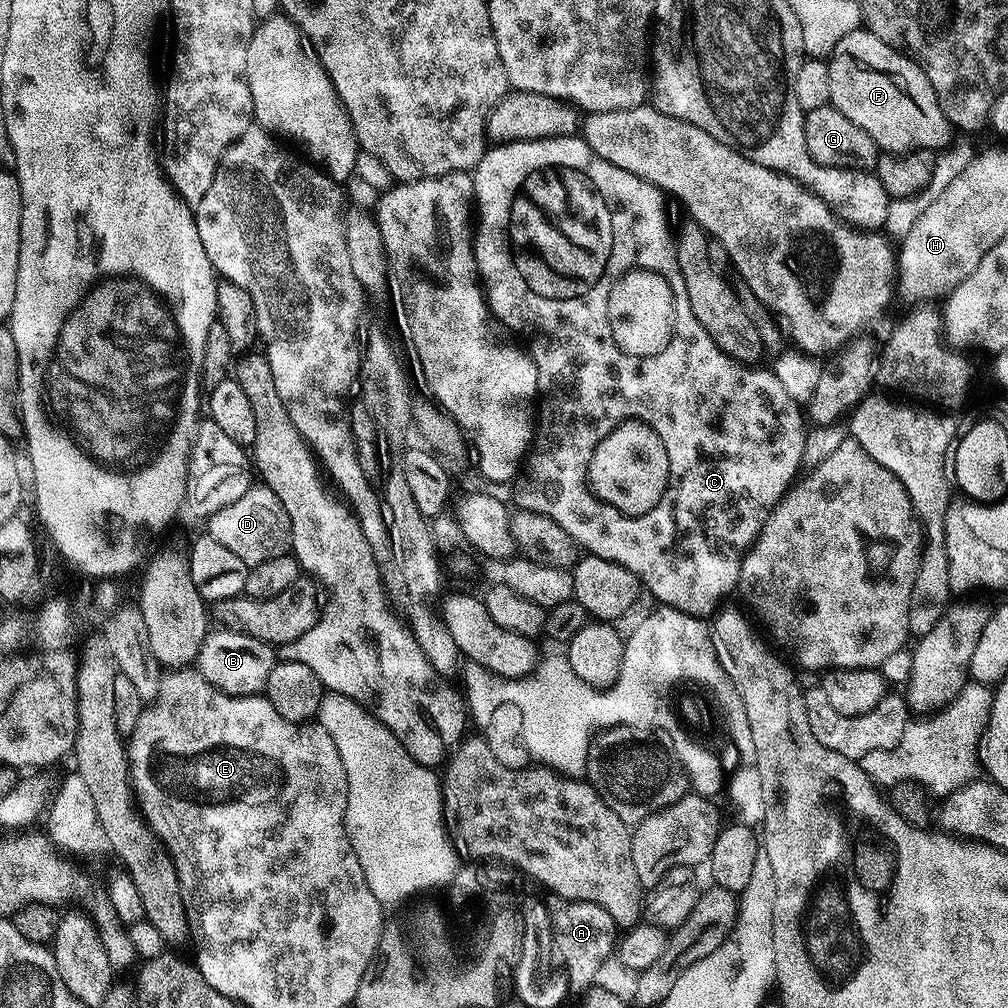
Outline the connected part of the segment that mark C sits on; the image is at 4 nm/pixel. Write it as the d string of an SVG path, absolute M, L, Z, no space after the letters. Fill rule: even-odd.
M579 135L555 136L550 140L516 140L512 144L496 144L495 146L489 147L487 151L485 151L484 156L477 162L474 171L471 173L471 178L472 195L474 197L474 212L475 215L476 212L478 215L480 215L480 221L475 221L474 224L476 271L479 279L486 285L486 299L488 302L488 307L491 315L495 317L499 323L501 320L501 322L505 324L503 327L507 329L509 333L517 332L517 334L525 340L523 343L526 345L526 351L528 355L531 356L534 366L538 370L538 386L536 387L536 391L538 393L538 427L535 429L532 438L532 446L528 449L528 455L514 481L514 487L516 487L516 489L513 490L512 496L514 499L516 499L515 507L517 509L525 508L534 514L542 514L546 518L554 518L554 522L558 522L558 526L562 526L562 530L566 530L566 534L570 534L570 538L576 541L577 545L579 545L579 547L583 549L585 553L597 556L598 558L606 558L610 562L618 562L618 566L626 566L626 570L630 570L630 574L634 574L640 579L643 591L647 593L647 595L649 592L649 594L656 599L656 602L659 602L661 605L663 605L663 607L673 608L674 610L685 612L691 616L698 616L701 618L711 617L713 613L715 613L717 609L723 605L720 603L722 603L723 600L731 594L731 592L735 593L737 591L740 582L740 567L744 561L745 552L752 547L752 543L758 538L758 534L762 530L762 526L766 522L766 518L771 514L773 508L776 507L776 503L783 498L783 496L788 492L789 488L792 487L794 481L797 479L798 473L801 471L802 465L804 464L804 443L806 442L808 434L806 431L806 416L802 411L801 405L796 403L793 398L790 398L790 396L786 394L785 387L782 386L782 383L780 383L772 370L769 370L767 367L764 369L760 368L761 366L749 366L740 363L739 360L730 358L725 352L723 352L722 349L720 349L720 347L718 347L718 345L716 345L714 338L710 338L710 334L706 330L702 330L702 322L692 322L692 326L690 326L690 318L688 318L688 322L684 322L684 326L680 326L680 328L678 328L678 330L686 330L686 336L690 336L690 338L688 338L690 342L678 342L678 350L672 350L672 358L690 358L690 360L672 360L672 366L660 366L660 372L644 372L644 374L642 374L642 372L636 372L636 360L628 360L626 356L622 356L622 354L620 354L620 352L614 348L614 344L612 344L612 336L610 336L610 328L608 328L610 324L606 322L606 316L608 316L608 304L612 306L614 302L620 302L620 300L622 300L620 296L612 296L612 300L608 300L608 296L610 296L610 286L618 288L618 282L614 282L614 280L620 280L620 278L622 278L622 272L624 272L626 268L630 268L630 266L648 268L648 278L644 278L644 280L642 280L642 278L632 278L632 282L630 282L630 278L624 278L624 292L626 292L626 294L624 294L624 302L634 302L634 300L636 300L636 288L638 288L640 284L642 284L642 286L640 286L640 292L638 292L640 296L642 296L642 290L644 290L644 288L648 290L648 286L650 286L654 280L656 280L656 284L658 284L658 280L660 280L660 278L658 278L658 276L656 276L652 270L660 270L660 274L664 272L664 276L668 276L668 282L678 282L676 275L679 274L680 271L678 270L678 258L676 257L674 228L671 228L671 226L668 225L668 216L666 213L664 213L664 200L666 201L666 193L664 193L661 188L654 186L650 182L646 182L642 178L638 178L634 174L630 174L630 170L622 170L622 166L614 166L614 162L606 162L606 158L602 158L598 154L594 154L594 150L590 150L590 146ZM616 422L646 424L646 426L648 426L648 428L650 428L650 430L652 430L652 432L654 432L654 434L660 438L660 444L664 444L664 442L668 444L668 450L670 450L670 456L672 456L670 492L668 492L668 494L666 494L666 496L664 496L660 502L656 502L656 508L654 508L650 514L644 514L644 516L640 516L638 520L624 520L624 518L620 518L620 516L618 516L618 514L616 514L612 508L608 508L608 506L600 506L598 502L594 502L594 500L592 500L592 498L586 494L586 490L584 490L584 482L582 482L582 480L584 480L584 468L586 468L586 464L588 464L588 462L592 462L592 460L594 460L594 454L596 454L596 450L598 450L598 448L594 448L594 446L596 446L596 442L598 442L598 440L600 440L600 436L602 436L602 434L604 434L604 432L606 432L610 426L614 426Z

